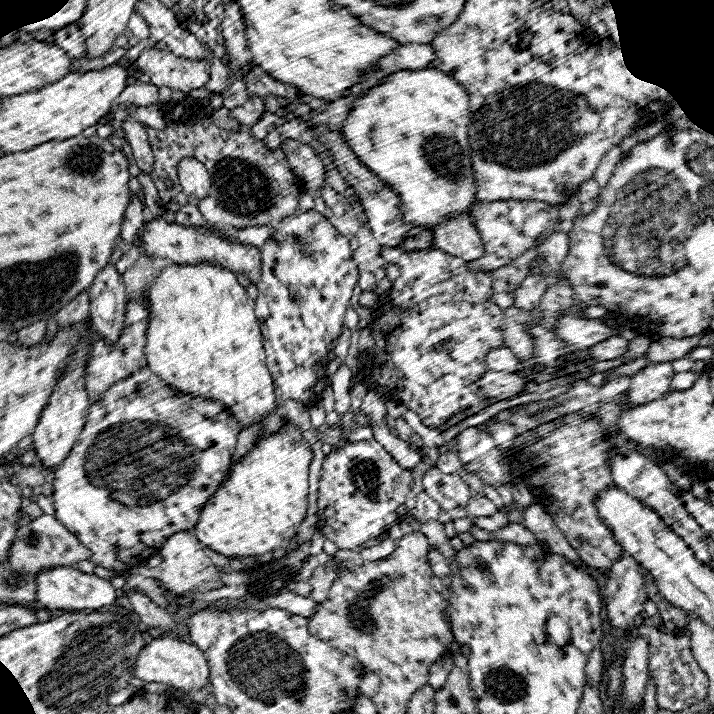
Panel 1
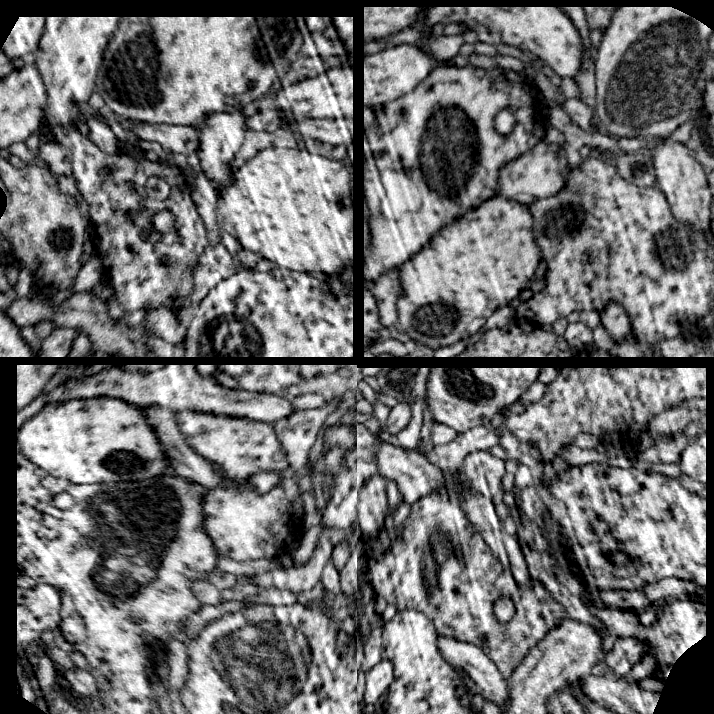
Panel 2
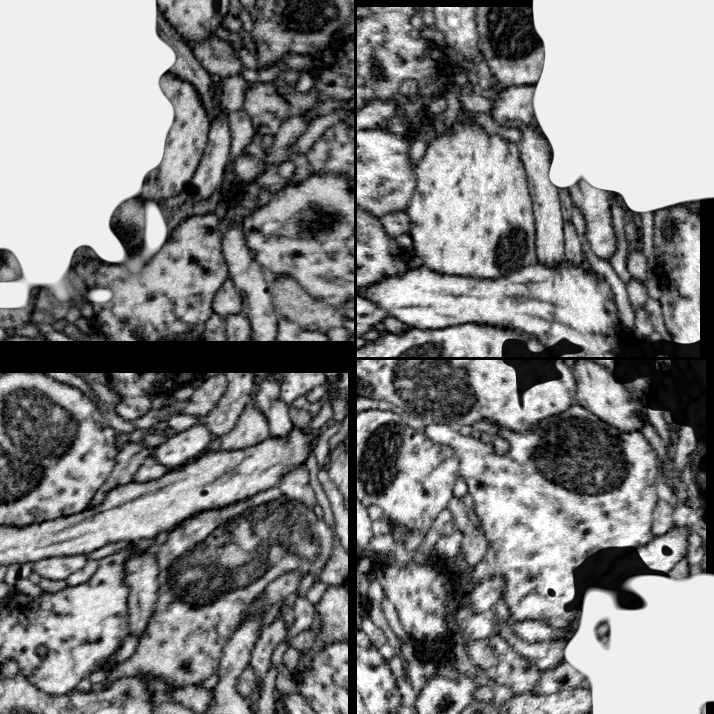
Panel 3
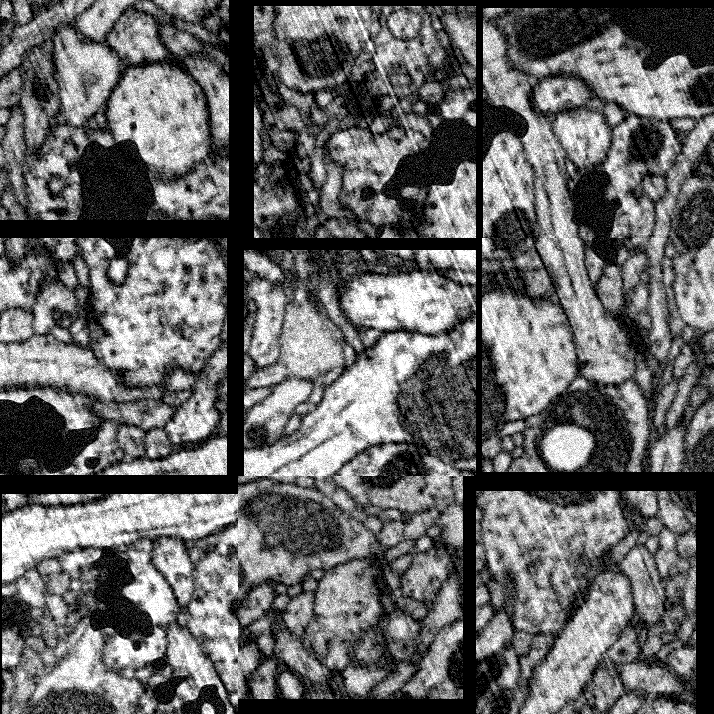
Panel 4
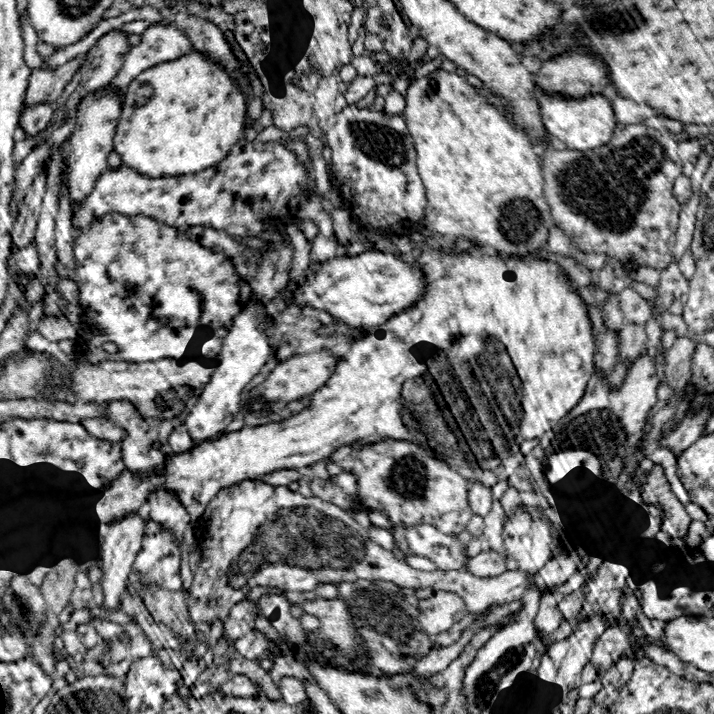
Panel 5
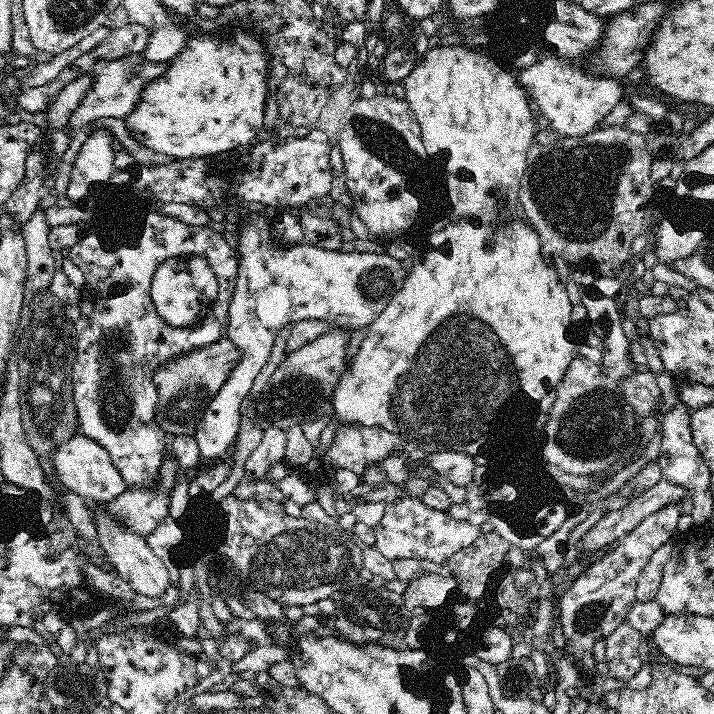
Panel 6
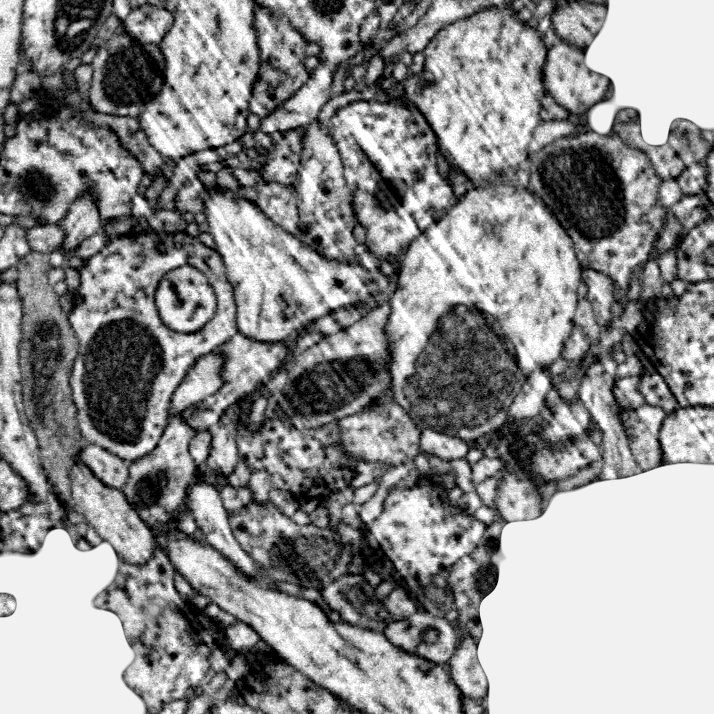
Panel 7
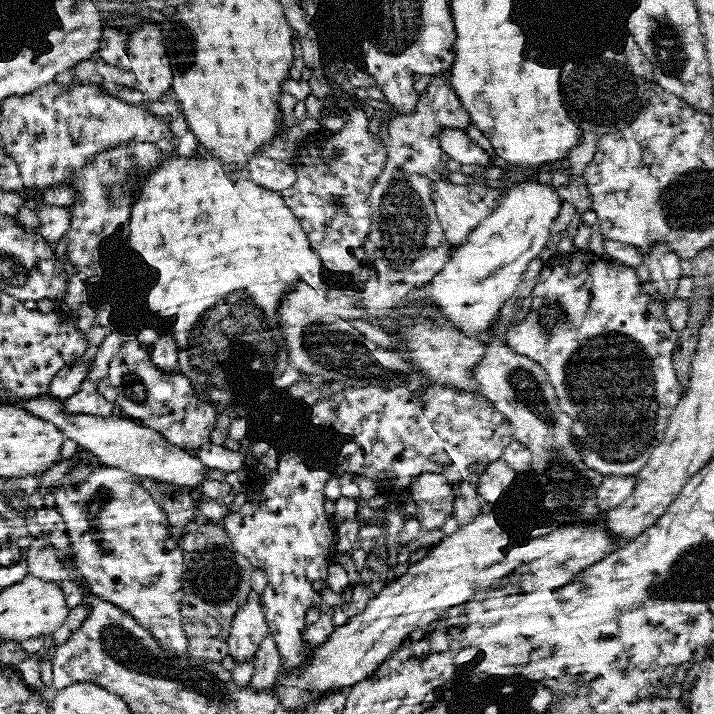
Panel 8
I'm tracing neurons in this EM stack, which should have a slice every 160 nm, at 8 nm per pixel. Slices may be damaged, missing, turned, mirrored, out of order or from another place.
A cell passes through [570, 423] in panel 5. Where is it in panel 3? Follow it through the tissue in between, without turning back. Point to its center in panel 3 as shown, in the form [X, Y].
[568, 519]

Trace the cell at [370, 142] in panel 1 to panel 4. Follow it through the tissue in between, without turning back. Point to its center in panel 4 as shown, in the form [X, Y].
[159, 117]

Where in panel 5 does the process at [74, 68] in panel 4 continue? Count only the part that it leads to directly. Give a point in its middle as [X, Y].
[96, 117]

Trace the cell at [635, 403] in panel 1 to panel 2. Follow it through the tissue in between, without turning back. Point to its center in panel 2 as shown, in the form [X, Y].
[378, 679]

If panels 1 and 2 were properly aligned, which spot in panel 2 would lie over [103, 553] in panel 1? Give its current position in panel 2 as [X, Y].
[541, 94]

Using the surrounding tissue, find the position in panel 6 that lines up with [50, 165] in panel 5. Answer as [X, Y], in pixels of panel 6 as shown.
[55, 148]

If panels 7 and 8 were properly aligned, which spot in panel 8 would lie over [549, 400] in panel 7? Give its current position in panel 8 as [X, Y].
[151, 394]

